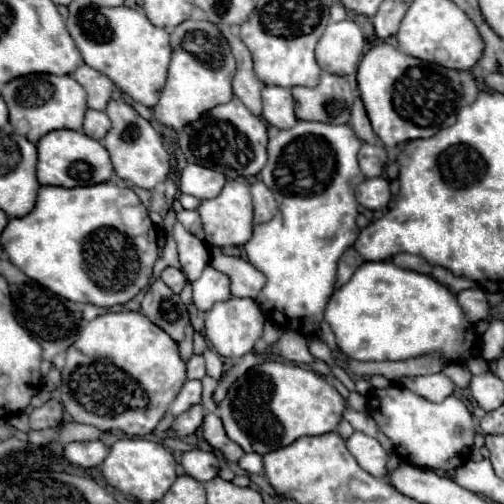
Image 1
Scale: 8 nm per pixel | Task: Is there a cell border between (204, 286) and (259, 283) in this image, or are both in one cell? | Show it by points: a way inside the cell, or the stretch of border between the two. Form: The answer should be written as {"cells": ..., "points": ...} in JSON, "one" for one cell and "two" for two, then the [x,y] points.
{"cells":"two","points":[[210,264],[215,269],[217,269],[217,271],[221,271],[221,273],[226,273],[226,276],[230,277],[230,288],[232,296]]}

